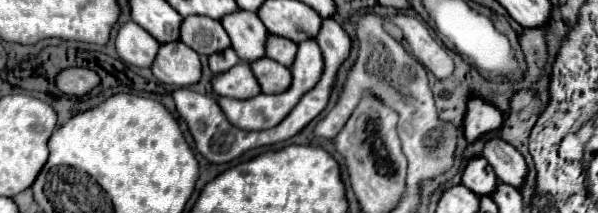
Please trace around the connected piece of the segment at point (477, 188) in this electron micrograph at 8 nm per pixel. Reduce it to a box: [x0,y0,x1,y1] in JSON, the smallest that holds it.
[462,155,498,195]

